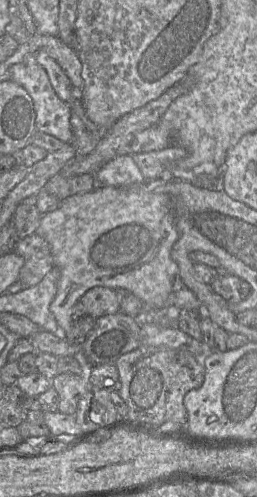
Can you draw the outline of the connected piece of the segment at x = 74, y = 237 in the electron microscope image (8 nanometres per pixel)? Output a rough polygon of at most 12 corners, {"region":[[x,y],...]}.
{"region":[[167,176],[70,196],[36,231],[60,334],[94,287],[162,309],[178,284]]}

